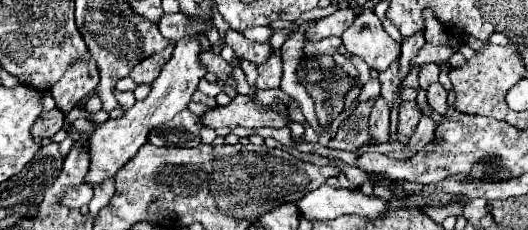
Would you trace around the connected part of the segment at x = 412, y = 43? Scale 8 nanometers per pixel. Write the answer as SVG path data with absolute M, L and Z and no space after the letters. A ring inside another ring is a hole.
M420 31L418 35L412 35L410 39L404 39L404 43L402 43L402 55L400 55L400 79L404 79L408 75L410 61L422 49L424 43L426 43L424 31Z

